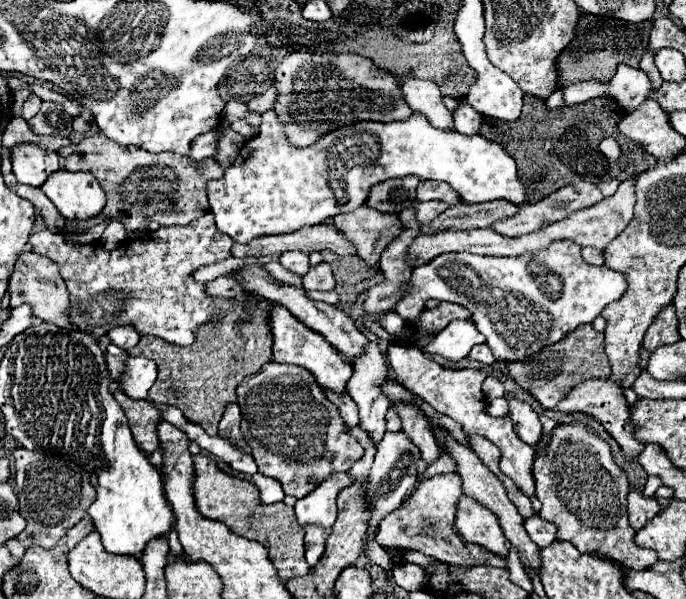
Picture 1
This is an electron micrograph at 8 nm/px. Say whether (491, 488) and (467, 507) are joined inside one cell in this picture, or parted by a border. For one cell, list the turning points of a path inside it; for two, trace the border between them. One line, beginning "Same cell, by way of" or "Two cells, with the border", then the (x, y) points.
Two cells, with the border (464, 493), (473, 496), (478, 503), (482, 504), (482, 507), (489, 508), (491, 512), (494, 512), (494, 515), (497, 515), (502, 531)

